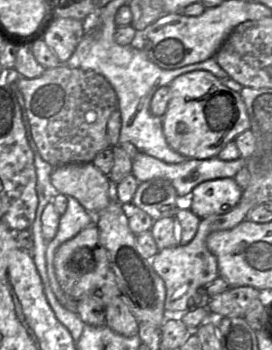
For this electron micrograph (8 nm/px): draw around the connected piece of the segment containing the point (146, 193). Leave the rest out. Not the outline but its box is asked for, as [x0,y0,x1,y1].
[131,178,178,221]

